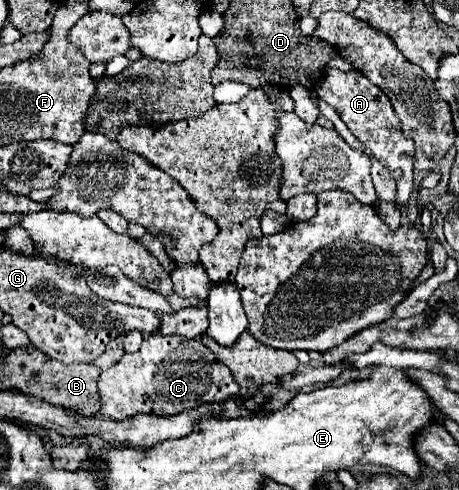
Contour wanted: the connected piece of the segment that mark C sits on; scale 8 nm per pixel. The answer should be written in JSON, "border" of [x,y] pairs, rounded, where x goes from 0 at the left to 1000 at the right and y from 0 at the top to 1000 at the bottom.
{"border":[[[338,680],[312,692],[298,720],[272,720],[259,741],[220,757],[211,798],[220,806],[220,847],[246,859],[268,859],[303,843],[366,851],[442,822],[486,822],[521,806],[521,786],[512,782],[503,757],[468,733],[468,724],[438,700],[438,692],[407,696],[407,688],[351,688]]]}

